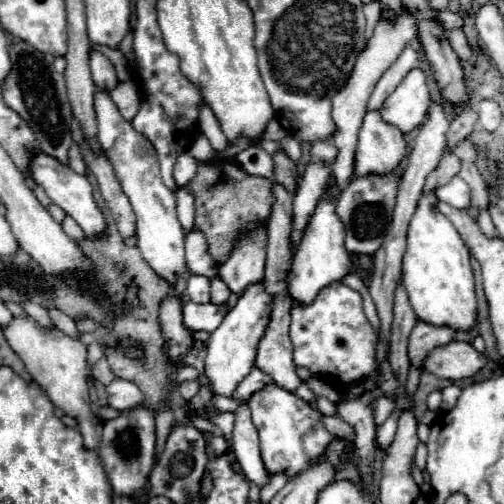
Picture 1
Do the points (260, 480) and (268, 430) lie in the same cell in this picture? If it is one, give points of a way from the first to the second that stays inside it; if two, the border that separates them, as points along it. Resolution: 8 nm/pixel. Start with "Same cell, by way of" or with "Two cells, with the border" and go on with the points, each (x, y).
Two cells, with the border (246, 403), (250, 408), (250, 415), (258, 432), (261, 456), (265, 463), (265, 468), (272, 475)

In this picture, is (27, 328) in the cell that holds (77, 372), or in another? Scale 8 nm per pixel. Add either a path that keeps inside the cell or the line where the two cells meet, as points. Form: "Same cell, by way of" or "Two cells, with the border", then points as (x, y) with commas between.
Same cell, by way of (49, 350)

